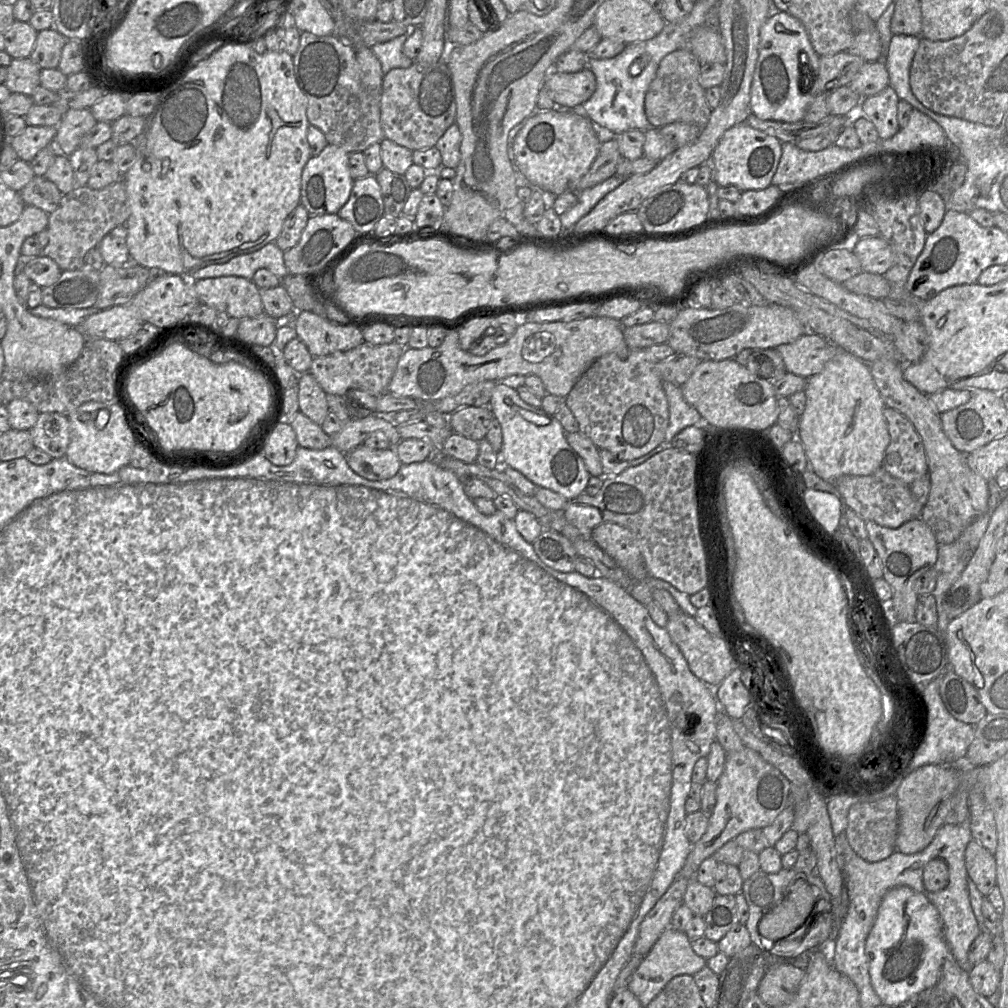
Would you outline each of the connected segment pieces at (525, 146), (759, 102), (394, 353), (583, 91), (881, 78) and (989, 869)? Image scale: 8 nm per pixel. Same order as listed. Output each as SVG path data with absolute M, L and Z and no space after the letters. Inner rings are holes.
M553 108L528 120L526 125L513 135L512 149L522 174L535 186L557 197L571 190L595 161L601 142L590 118L573 111L560 112Z
M773 10L760 29L758 58L750 90L751 112L762 120L788 123L803 121L809 105L817 94L815 82L812 89L811 84L804 86L807 94L804 92L801 77L804 79L804 73L807 73L811 67L815 74L814 81L819 70L819 60L820 56L815 52L803 24L786 12ZM801 53L807 55L803 68L801 68L804 70L802 75L801 71L799 73ZM809 90L810 92L808 92Z
M394 341L382 345L371 345L363 342L348 351L314 357L309 373L326 394L343 396L350 389L359 389L375 396L381 396L387 392L399 358L405 348Z
M588 67L576 73L551 71L544 85L552 93L556 104L573 108L582 105L593 95L596 90L596 77Z
M883 60L865 62L848 86L866 98L874 96L889 86L889 76Z
M972 839L965 849L965 866L969 878L978 891L986 897L996 885L995 856Z

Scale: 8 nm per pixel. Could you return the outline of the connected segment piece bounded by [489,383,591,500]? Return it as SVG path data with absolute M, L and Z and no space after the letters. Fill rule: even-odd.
M504 383L494 387L489 408L502 429L500 466L510 466L538 487L550 489L568 500L584 492L591 474L568 444L566 432L554 415L525 403L516 389Z

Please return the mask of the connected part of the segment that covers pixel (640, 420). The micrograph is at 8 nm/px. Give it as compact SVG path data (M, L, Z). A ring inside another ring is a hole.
M630 350L625 359L613 353L596 359L580 376L565 399L565 404L579 424L579 432L599 449L606 449L625 461L637 459L662 444L669 424L669 409L662 381L657 375L657 362L647 358L644 350Z

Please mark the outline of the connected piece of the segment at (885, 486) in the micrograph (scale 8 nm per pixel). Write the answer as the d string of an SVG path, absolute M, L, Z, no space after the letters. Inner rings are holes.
M883 467L867 476L840 476L834 480L834 485L848 508L863 520L871 520L887 528L896 529L907 521L920 518L924 506L914 499L908 484L891 476Z

